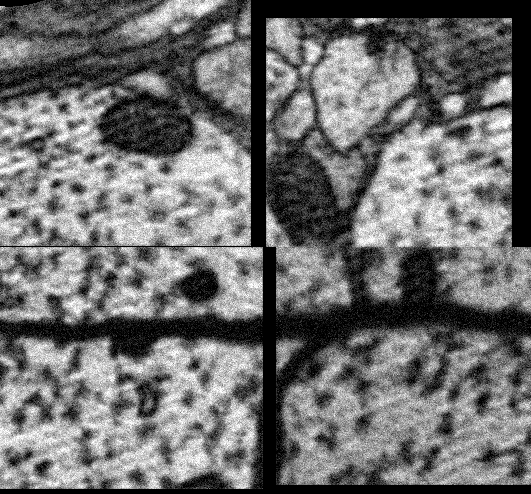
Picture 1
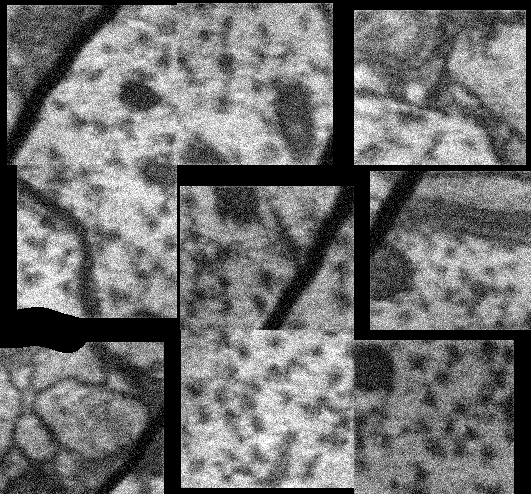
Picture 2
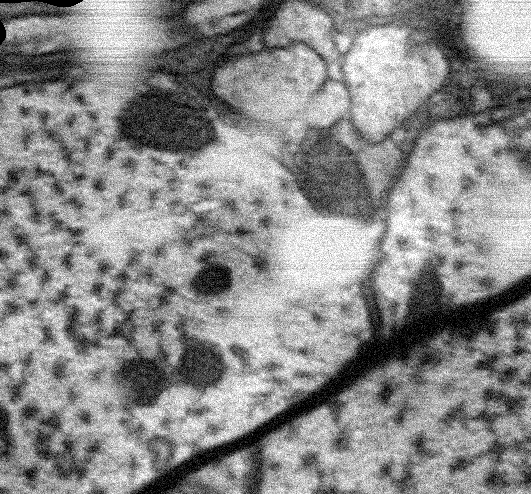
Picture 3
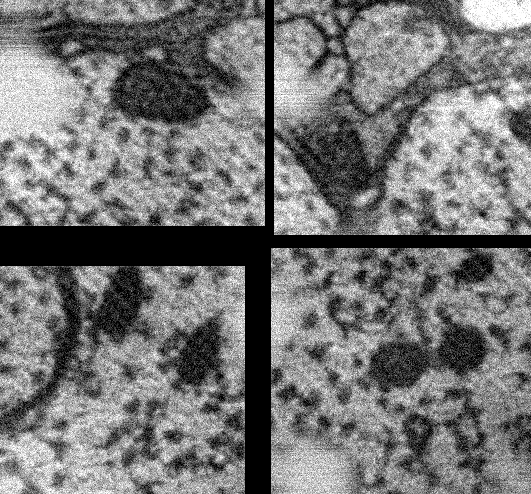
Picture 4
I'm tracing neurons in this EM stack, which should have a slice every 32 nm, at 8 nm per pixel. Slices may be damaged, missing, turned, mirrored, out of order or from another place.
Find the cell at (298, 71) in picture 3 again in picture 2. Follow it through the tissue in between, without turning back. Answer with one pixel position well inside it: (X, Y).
(88, 420)

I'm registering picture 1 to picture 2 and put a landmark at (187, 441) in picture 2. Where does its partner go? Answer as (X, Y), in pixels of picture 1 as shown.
(155, 309)

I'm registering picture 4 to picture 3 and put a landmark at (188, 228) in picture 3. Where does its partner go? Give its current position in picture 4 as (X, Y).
(182, 197)

